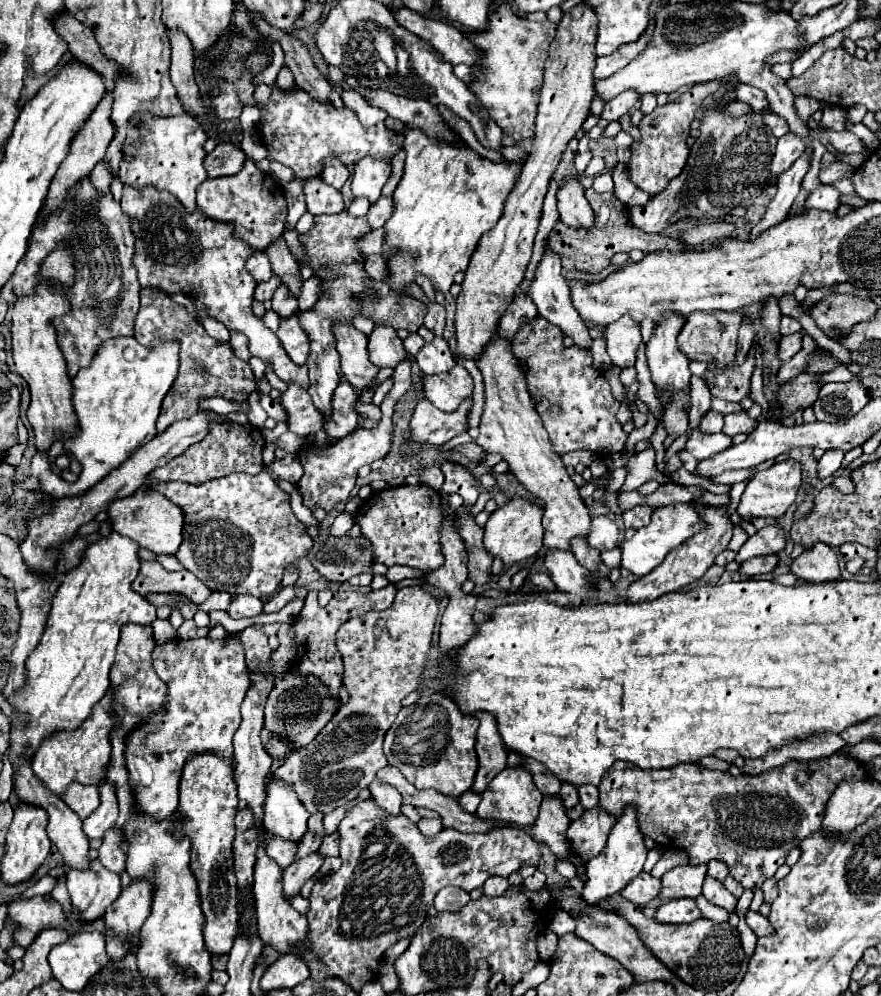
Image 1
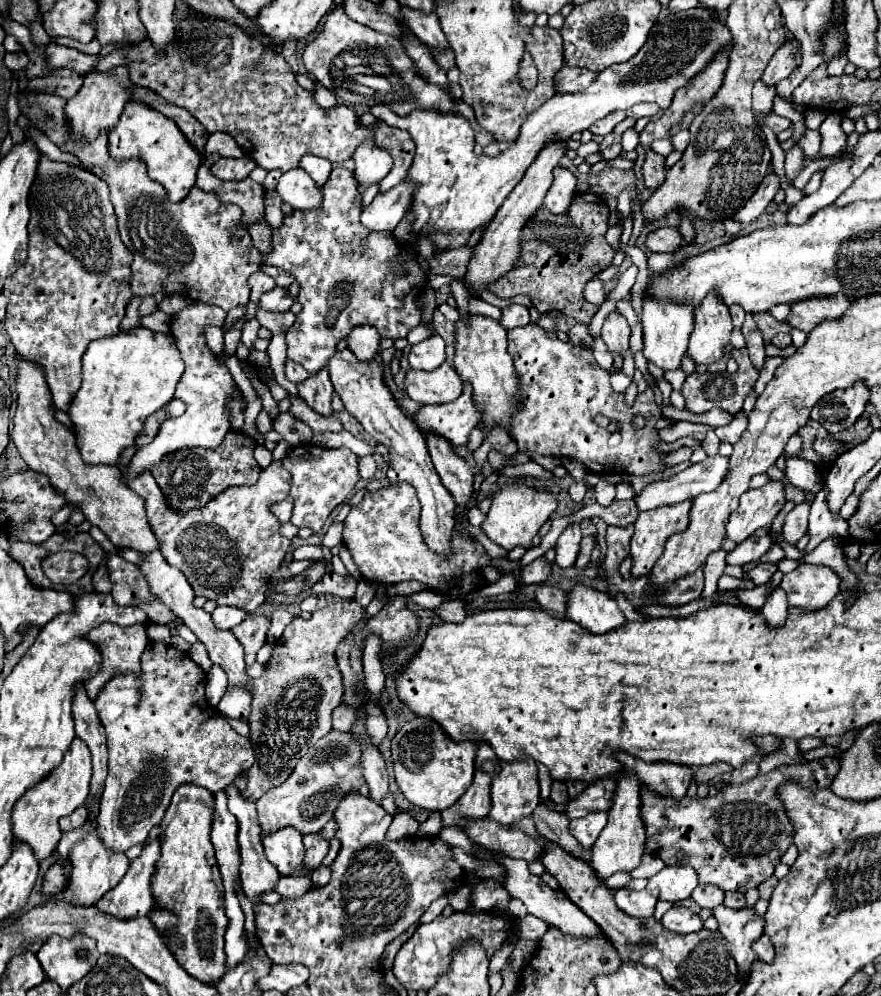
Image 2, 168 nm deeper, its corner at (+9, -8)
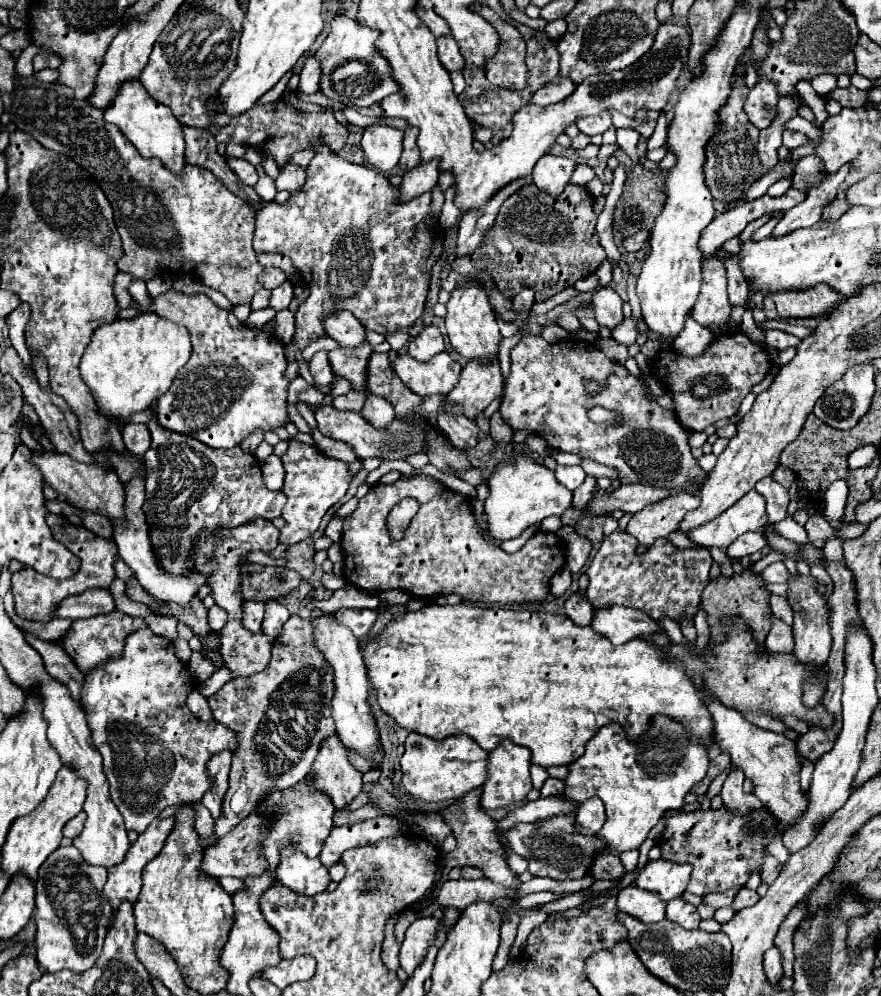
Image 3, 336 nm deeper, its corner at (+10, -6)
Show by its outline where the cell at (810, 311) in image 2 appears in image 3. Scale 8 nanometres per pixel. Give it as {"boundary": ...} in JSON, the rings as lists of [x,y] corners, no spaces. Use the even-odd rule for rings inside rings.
{"boundary":[[[812,286],[812,290],[792,290],[770,294],[782,318],[816,318],[822,316],[840,298],[830,286]]]}

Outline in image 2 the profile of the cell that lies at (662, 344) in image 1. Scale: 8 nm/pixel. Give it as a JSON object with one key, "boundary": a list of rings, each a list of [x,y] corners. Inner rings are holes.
{"boundary":[[[647,296],[643,300],[641,324],[643,324],[643,356],[647,358],[647,362],[659,366],[663,372],[681,368],[681,360],[687,350],[687,340],[693,330],[693,308],[685,304],[659,302]]]}

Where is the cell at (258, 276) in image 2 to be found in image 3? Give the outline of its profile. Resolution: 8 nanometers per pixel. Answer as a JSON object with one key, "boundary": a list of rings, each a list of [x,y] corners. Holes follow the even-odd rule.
{"boundary":[[[266,268],[266,270],[260,274],[260,282],[262,282],[264,288],[274,290],[276,286],[280,286],[280,284],[286,282],[286,274],[284,274],[280,268]]]}

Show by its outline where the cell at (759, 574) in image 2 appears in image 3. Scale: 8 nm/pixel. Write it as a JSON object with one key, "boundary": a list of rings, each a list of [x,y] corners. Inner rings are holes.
{"boundary":[[[776,562],[776,564],[770,564],[766,570],[762,570],[762,578],[764,582],[788,582],[788,570],[782,562]]]}

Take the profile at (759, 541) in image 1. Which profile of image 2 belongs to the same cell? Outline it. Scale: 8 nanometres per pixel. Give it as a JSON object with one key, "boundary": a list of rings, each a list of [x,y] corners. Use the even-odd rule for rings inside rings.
{"boundary":[[[751,536],[751,538],[739,542],[737,548],[727,554],[727,564],[745,566],[745,564],[749,564],[749,562],[755,562],[755,560],[759,560],[771,546],[773,546],[771,536],[763,536],[763,538]]]}

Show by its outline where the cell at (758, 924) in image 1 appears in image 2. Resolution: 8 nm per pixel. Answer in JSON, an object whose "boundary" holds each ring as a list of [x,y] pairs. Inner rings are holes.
{"boundary":[[[763,934],[759,940],[753,942],[753,952],[755,952],[761,960],[765,960],[765,962],[771,962],[773,956],[775,956],[773,944],[771,944],[771,940],[769,940],[765,934]]]}

